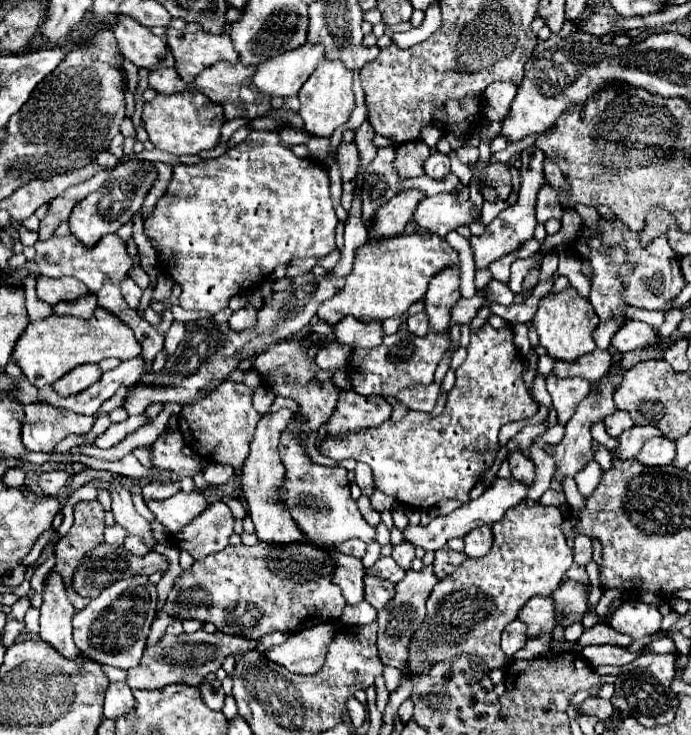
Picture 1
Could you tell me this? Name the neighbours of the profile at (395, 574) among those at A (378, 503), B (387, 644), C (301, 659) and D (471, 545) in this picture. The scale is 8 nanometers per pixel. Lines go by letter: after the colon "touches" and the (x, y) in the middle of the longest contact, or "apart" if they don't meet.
A: apart
B: touches (402, 578)
C: apart
D: apart

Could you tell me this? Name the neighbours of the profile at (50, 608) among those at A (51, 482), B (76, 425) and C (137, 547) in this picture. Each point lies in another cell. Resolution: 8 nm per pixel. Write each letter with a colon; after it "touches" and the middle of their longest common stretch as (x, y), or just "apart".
A: apart
B: apart
C: apart

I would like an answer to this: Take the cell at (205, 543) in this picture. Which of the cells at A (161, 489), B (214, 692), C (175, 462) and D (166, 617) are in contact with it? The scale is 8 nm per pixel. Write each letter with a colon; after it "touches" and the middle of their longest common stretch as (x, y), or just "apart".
A: apart
B: apart
C: apart
D: touches (211, 553)

